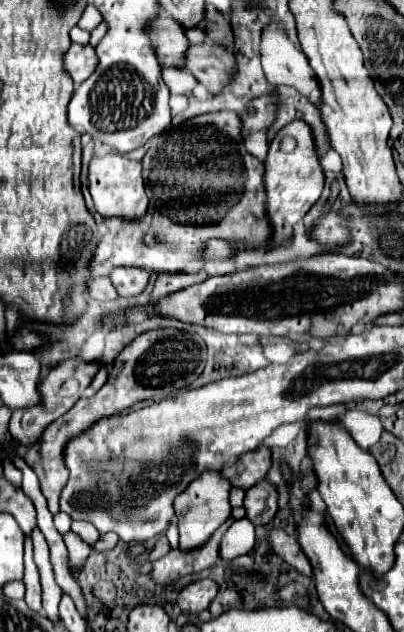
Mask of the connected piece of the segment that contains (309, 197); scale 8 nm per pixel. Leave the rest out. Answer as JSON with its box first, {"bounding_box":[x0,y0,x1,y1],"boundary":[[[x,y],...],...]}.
{"bounding_box":[265,120,325,246],"boundary":[[[293,120],[283,126],[269,144],[265,162],[265,188],[267,188],[267,212],[273,224],[275,246],[281,246],[291,238],[293,226],[309,212],[319,200],[325,184],[325,174],[315,152],[311,126],[305,120]]]}

